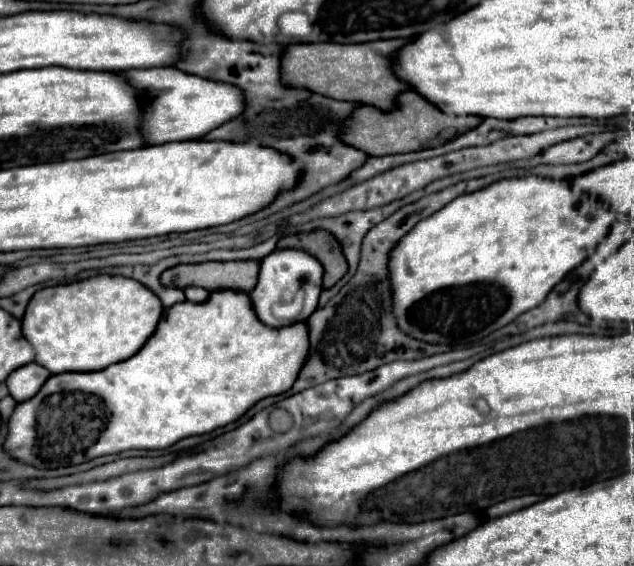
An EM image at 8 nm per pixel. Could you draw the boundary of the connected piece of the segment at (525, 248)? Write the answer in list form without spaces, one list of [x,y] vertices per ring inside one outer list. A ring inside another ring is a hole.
[[[537,175],[513,177],[513,179],[495,181],[487,187],[483,187],[481,191],[461,195],[461,197],[453,199],[449,205],[445,205],[441,211],[437,211],[433,217],[419,221],[403,237],[401,245],[397,245],[397,249],[393,249],[393,257],[389,259],[389,271],[393,273],[393,305],[395,305],[397,323],[405,333],[409,333],[415,339],[427,341],[427,343],[445,343],[445,345],[453,345],[453,347],[475,343],[475,341],[487,337],[489,333],[505,327],[507,323],[517,319],[521,313],[541,305],[545,301],[545,297],[549,295],[549,291],[559,281],[563,281],[567,273],[571,273],[575,267],[579,267],[587,257],[591,257],[595,253],[597,245],[601,245],[607,239],[613,221],[615,221],[615,213],[605,201],[599,201],[593,195],[573,189],[573,185],[567,179],[549,179],[549,177],[537,177]]]

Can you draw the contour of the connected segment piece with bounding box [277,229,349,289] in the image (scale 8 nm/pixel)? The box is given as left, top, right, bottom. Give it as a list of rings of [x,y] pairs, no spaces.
[[[315,229],[309,233],[295,233],[281,237],[279,247],[297,247],[313,253],[315,257],[321,259],[325,265],[325,277],[323,277],[323,287],[329,289],[333,287],[345,273],[347,273],[347,259],[341,251],[339,241],[325,229]]]

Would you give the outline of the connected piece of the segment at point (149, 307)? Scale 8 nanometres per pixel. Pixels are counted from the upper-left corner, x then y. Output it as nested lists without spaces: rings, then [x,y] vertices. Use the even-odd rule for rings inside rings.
[[[95,275],[83,281],[37,291],[23,317],[23,335],[35,349],[35,361],[45,365],[53,375],[63,371],[99,371],[107,365],[133,357],[157,329],[161,315],[163,305],[159,297],[139,281],[123,275]]]

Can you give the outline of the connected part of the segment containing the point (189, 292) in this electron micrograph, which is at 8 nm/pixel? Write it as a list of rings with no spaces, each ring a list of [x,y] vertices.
[[[189,287],[189,289],[185,289],[185,297],[193,303],[203,303],[203,301],[207,301],[209,291],[203,287]]]

